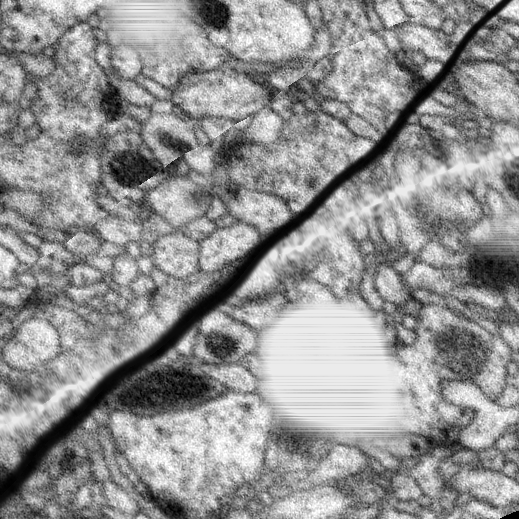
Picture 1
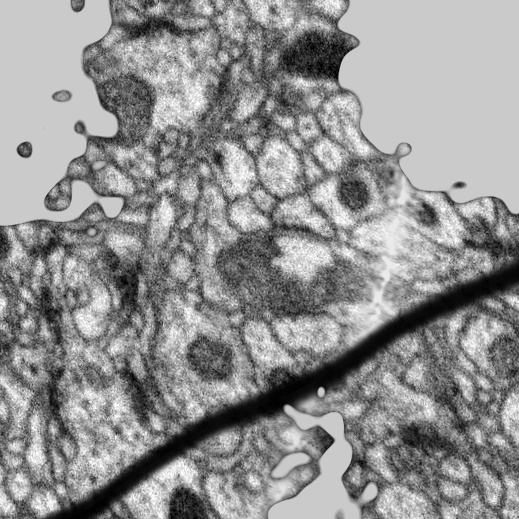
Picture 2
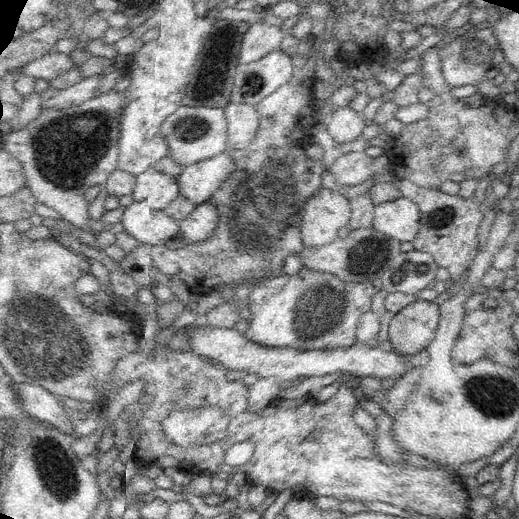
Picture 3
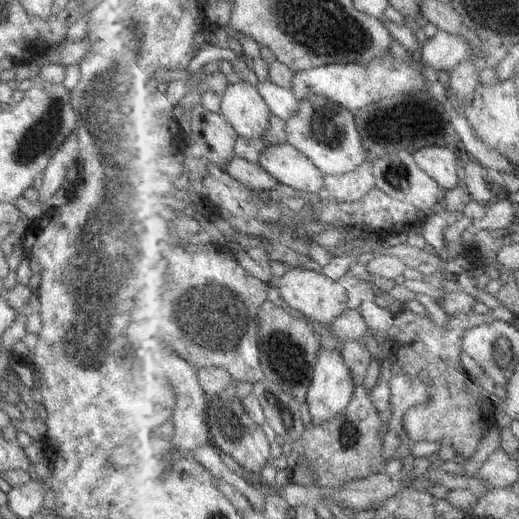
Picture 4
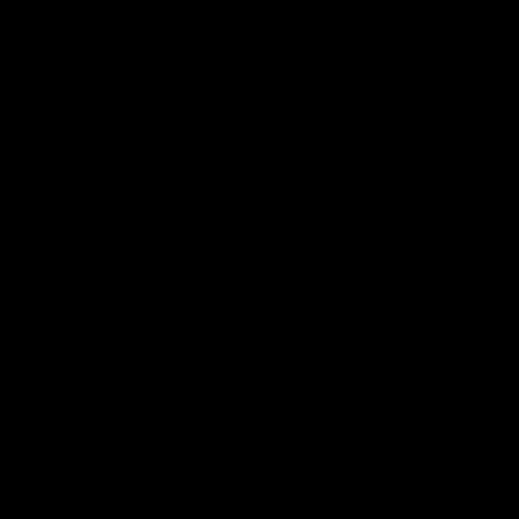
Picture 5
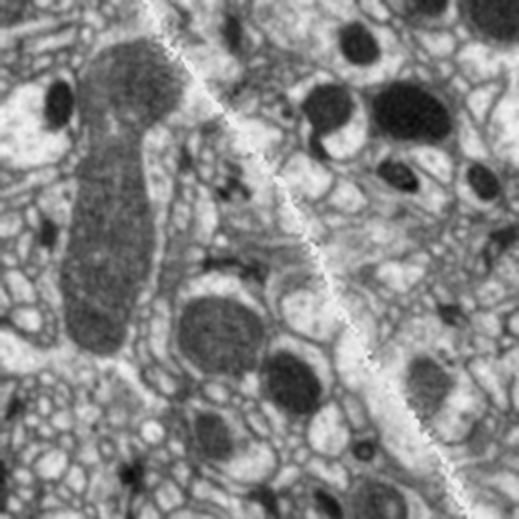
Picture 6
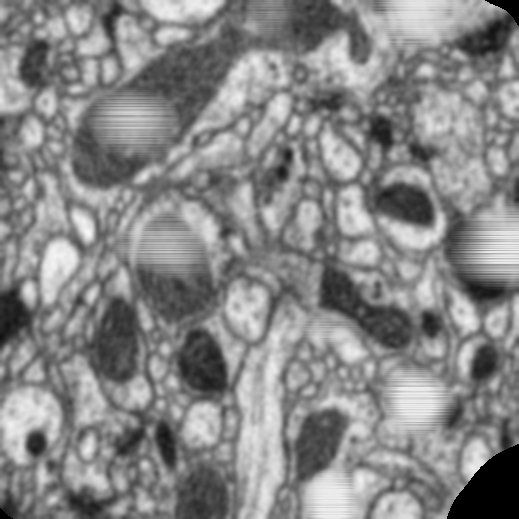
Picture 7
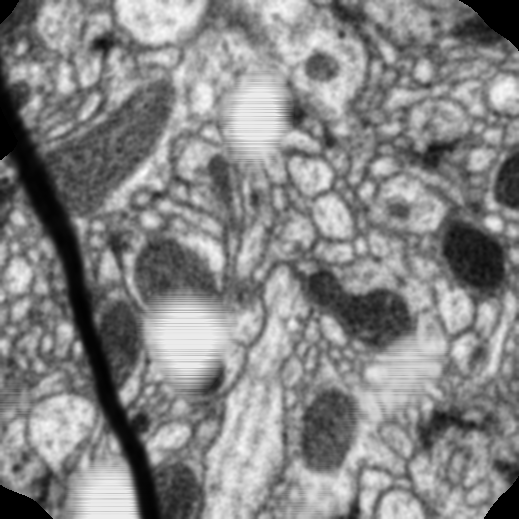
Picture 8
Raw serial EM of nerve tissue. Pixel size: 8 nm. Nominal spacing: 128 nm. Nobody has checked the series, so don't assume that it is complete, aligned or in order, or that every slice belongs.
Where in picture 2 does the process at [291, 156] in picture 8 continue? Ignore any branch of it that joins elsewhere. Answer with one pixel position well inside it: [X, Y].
[279, 167]

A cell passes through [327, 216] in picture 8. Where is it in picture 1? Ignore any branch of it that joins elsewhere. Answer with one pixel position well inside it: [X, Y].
[257, 314]

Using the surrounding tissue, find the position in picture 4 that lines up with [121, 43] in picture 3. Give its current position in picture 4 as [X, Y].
[423, 3]

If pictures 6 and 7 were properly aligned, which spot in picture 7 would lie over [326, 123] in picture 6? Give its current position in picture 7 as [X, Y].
[396, 214]

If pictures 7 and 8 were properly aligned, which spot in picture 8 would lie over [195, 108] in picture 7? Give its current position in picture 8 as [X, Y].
[168, 123]

